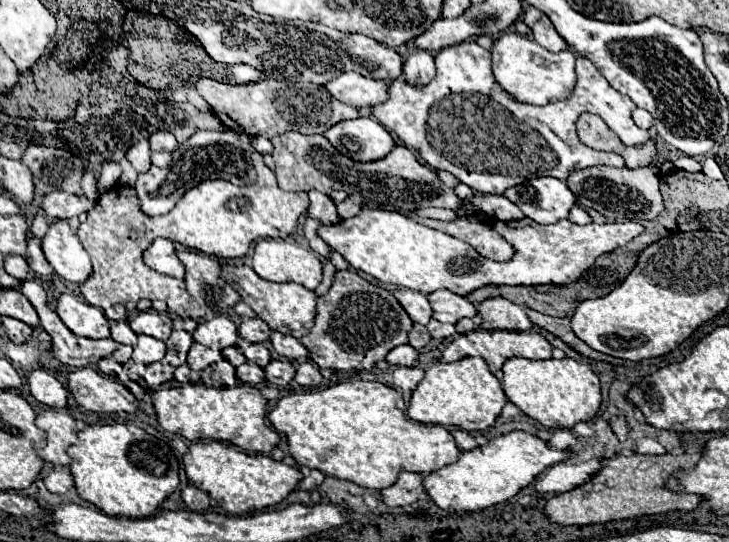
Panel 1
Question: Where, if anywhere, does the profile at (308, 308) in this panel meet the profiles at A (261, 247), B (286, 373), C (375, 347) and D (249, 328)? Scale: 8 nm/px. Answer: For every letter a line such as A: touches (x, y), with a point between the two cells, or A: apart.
A: touches (279, 282)
B: apart
C: touches (313, 319)
D: touches (264, 321)

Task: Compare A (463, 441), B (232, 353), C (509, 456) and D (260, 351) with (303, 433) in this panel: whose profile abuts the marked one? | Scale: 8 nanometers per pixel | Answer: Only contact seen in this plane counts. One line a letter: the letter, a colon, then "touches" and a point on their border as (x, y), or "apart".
A: touches (455, 442)
B: apart
C: touches (443, 466)
D: apart

